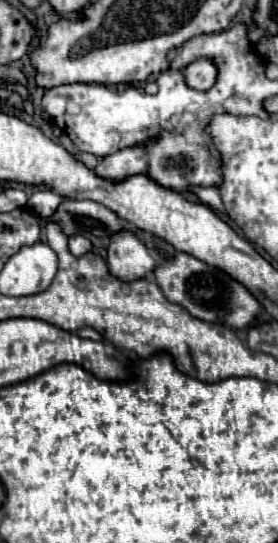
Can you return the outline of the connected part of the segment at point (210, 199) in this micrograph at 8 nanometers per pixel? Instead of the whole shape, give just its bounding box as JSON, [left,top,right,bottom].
[192,187,226,213]

